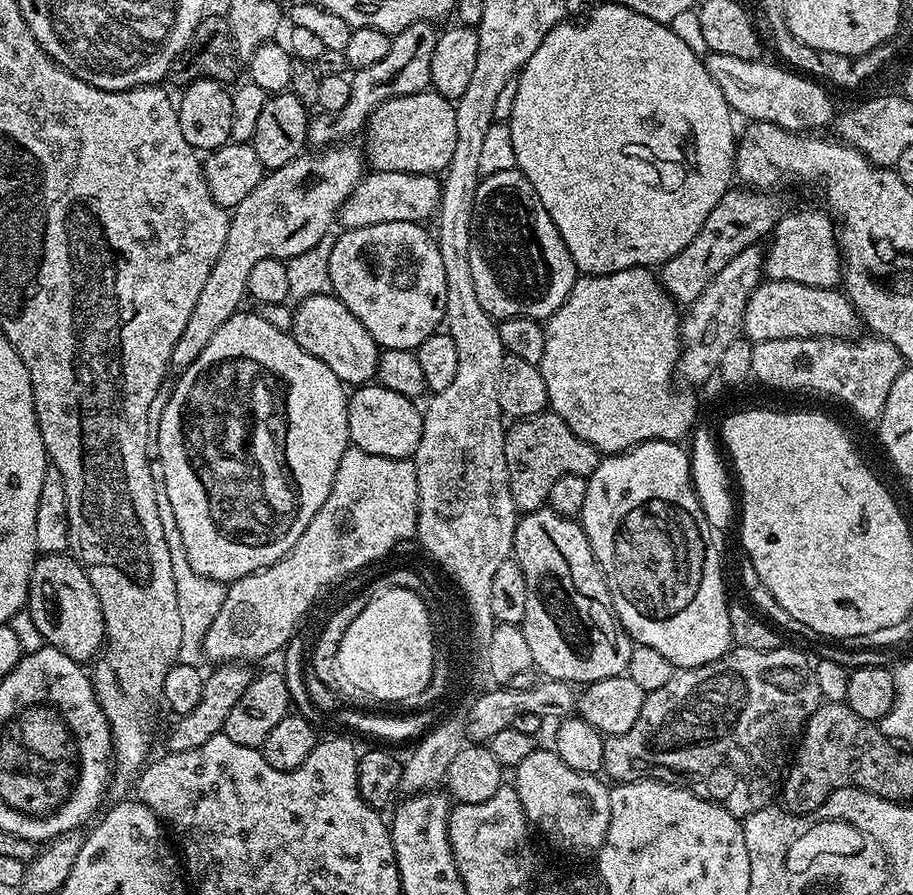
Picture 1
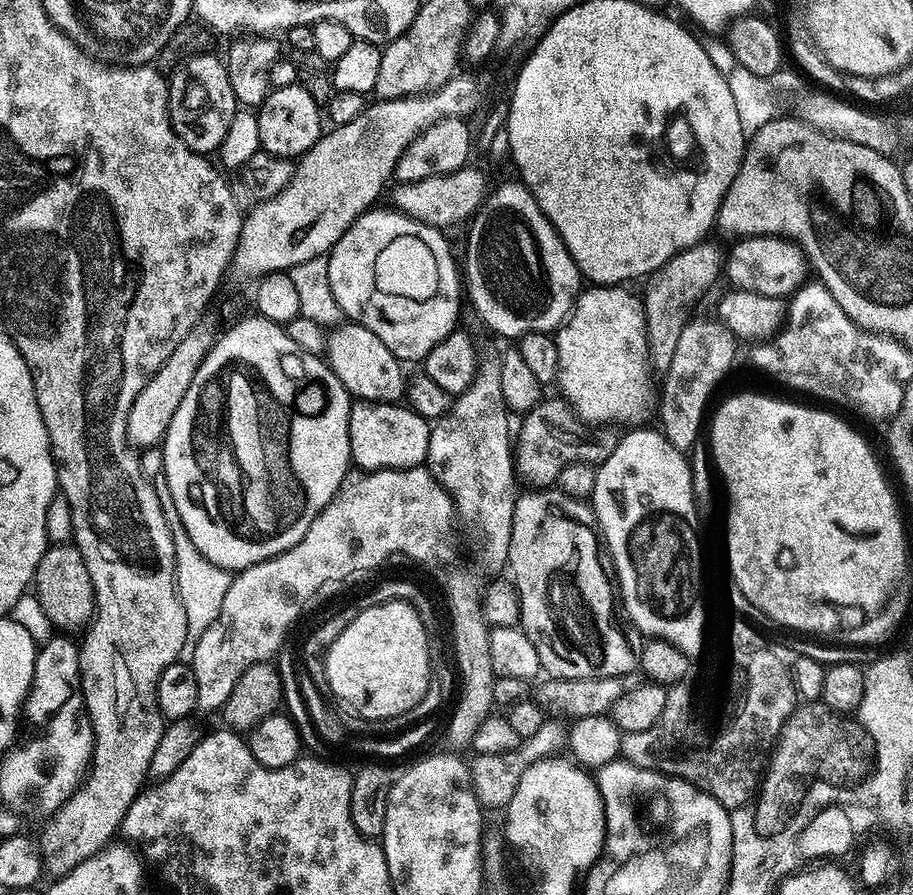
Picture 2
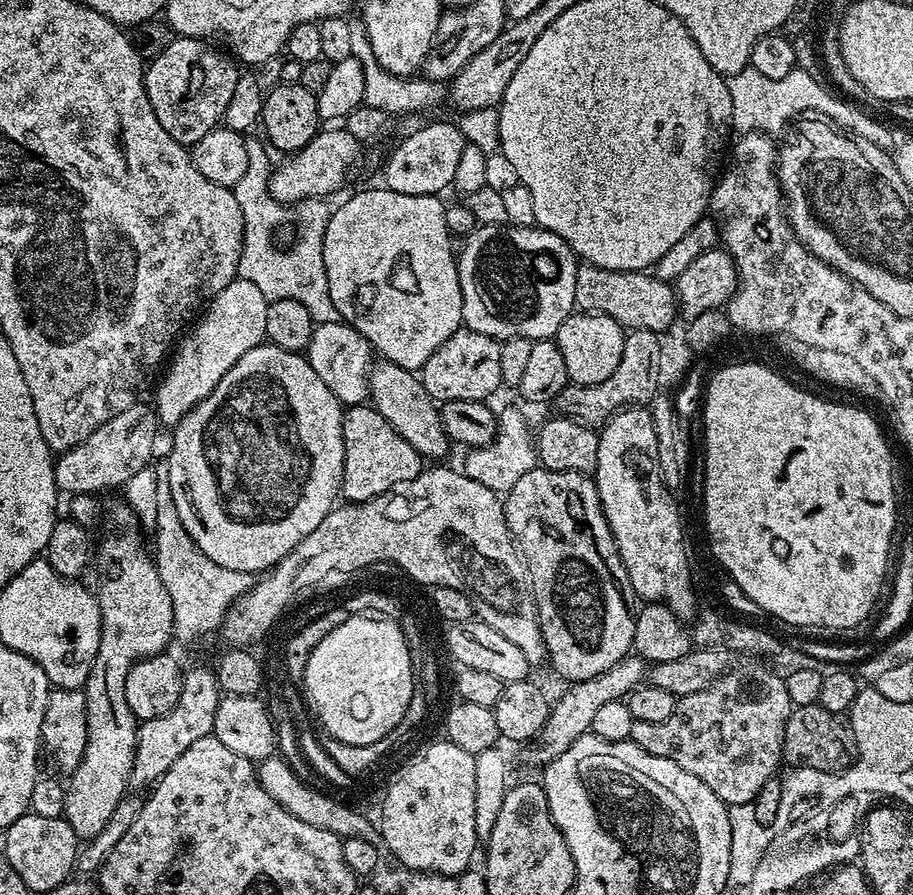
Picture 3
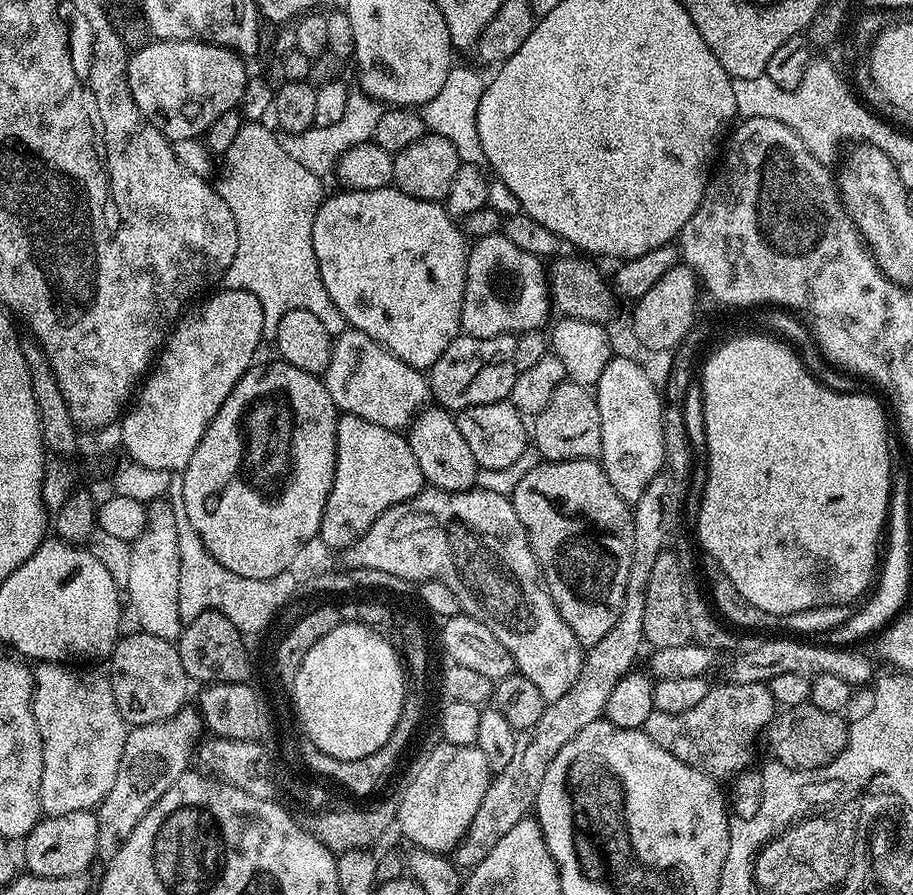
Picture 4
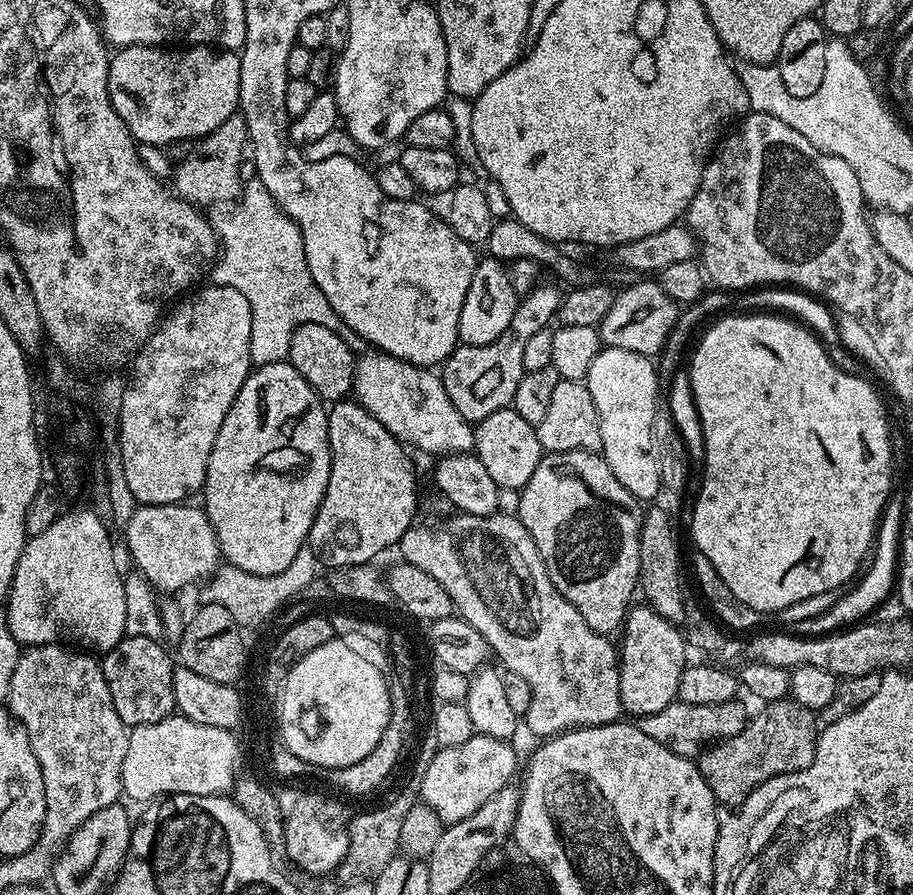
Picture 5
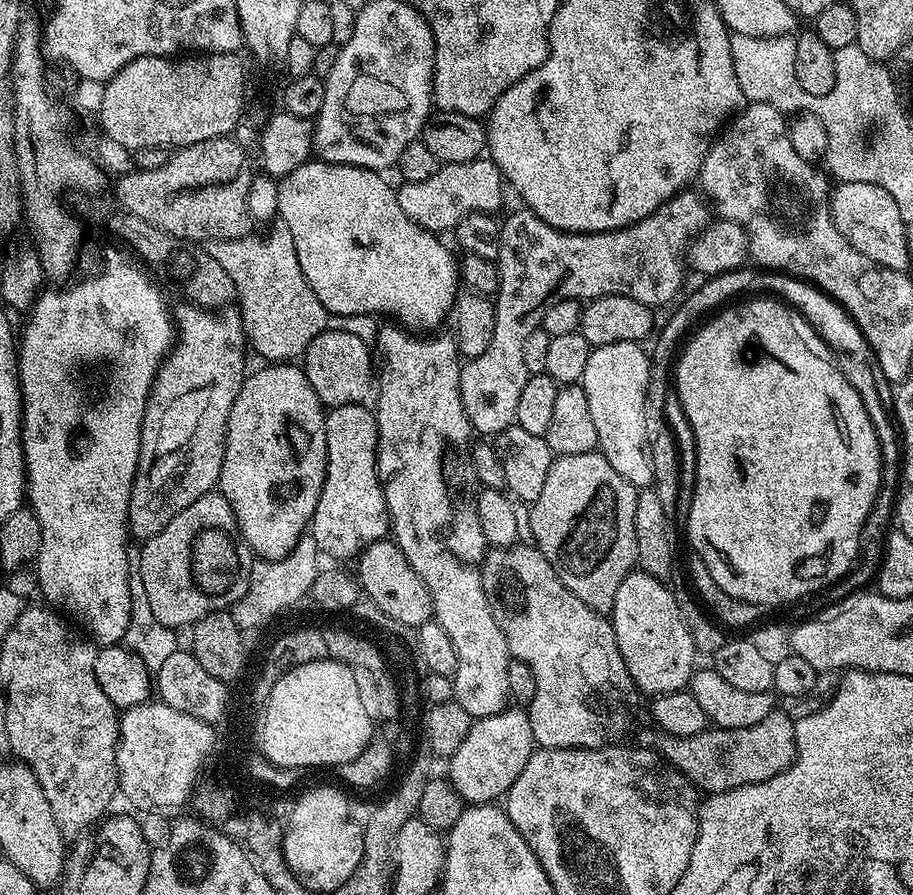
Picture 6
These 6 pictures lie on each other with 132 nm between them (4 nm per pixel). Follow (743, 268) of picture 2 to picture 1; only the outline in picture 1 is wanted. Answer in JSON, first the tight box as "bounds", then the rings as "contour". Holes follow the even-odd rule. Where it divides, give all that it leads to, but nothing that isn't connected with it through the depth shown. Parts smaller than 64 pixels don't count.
{"bounds":[764,210,842,288],"contour":[[[824,210],[785,214],[770,233],[764,276],[769,280],[789,280],[815,288],[836,288],[842,280],[842,257],[833,217]]]}

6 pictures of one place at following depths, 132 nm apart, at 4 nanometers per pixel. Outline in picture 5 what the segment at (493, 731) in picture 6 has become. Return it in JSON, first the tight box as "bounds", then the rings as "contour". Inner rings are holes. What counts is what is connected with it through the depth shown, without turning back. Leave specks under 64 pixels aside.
{"bounds":[419,734,516,825],"contour":[[[477,734],[470,738],[470,742],[462,742],[462,746],[440,748],[421,778],[419,799],[430,806],[445,825],[470,818],[492,795],[513,783],[516,752],[512,746],[507,740]]]}

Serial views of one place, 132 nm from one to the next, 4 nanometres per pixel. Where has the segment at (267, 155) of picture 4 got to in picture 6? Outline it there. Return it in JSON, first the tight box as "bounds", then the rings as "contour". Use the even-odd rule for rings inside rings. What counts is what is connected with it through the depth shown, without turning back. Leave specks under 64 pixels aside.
{"bounds":[207,223,378,361],"contour":[[[277,223],[277,228],[270,229],[265,236],[256,235],[249,234],[240,240],[214,240],[207,249],[233,279],[247,347],[264,359],[261,361],[295,361],[328,328],[358,334],[369,345],[375,341],[378,324],[373,317],[335,316],[318,302],[310,282],[306,282],[306,274],[302,274],[302,266],[298,266],[298,250],[294,250],[294,238],[284,223]]]}

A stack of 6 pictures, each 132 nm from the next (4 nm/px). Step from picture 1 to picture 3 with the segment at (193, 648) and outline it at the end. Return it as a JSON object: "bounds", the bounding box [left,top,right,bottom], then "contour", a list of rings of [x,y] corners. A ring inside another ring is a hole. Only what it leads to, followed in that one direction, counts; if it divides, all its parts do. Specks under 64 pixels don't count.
{"bounds":[154,458,254,641],"contour":[[[160,458],[160,461],[158,460],[154,464],[157,470],[158,484],[155,505],[157,520],[154,525],[154,532],[156,532],[156,552],[154,548],[156,569],[158,570],[158,578],[162,578],[162,586],[166,586],[166,594],[170,594],[170,602],[174,610],[172,630],[175,639],[177,641],[196,640],[199,636],[214,631],[215,628],[217,631],[223,625],[230,606],[241,594],[251,590],[254,576],[251,572],[226,570],[226,566],[218,566],[218,562],[206,558],[206,554],[202,554],[202,550],[198,550],[198,546],[194,542],[194,538],[190,538],[186,526],[182,526],[182,518],[178,518],[178,506],[174,506],[174,494],[170,494],[170,470],[167,459]]]}

